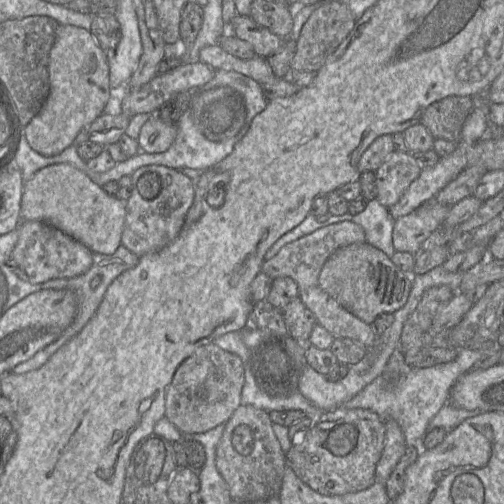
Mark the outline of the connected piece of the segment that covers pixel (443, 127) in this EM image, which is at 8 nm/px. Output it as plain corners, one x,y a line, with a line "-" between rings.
449,96
430,104
422,113
420,123
435,139
458,142
463,124
472,109
472,97

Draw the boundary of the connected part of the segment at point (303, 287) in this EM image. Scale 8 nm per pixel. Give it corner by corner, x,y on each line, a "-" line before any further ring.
341,221
321,227
293,242
286,244
270,260
264,261
261,272
272,279
292,278
299,291
299,298
314,314
317,324
324,327
335,339
349,338
371,349
378,339
372,325
366,324
323,291
319,285
319,275
327,259
339,248
353,243
365,242
365,233
361,226
351,221

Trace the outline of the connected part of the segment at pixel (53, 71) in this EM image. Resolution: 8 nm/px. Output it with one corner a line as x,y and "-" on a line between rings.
59,25
49,54
48,72
48,97
38,114
24,127
24,135
34,151
42,156
55,156
72,145
76,137
104,113
111,97
107,54
97,45
88,30
72,25

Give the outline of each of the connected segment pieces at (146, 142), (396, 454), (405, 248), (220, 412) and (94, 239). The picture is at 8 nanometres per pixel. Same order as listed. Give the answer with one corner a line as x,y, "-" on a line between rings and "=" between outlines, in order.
152,115
142,126
137,139
140,152
163,153
173,144
176,135
176,124
167,123
157,115
=
392,419
385,422
385,445
375,471
375,480
383,485
407,450
405,437
397,422
=
430,199
411,213
397,218
392,233
395,251
414,254
429,235
443,225
450,207
=
213,342
199,347
176,369
166,389
165,417
183,434
207,432
226,423
241,405
243,362
=
67,163
46,166
23,185
20,212
22,220
49,224
79,241
93,253
112,255
122,245
125,202
109,196
85,173

